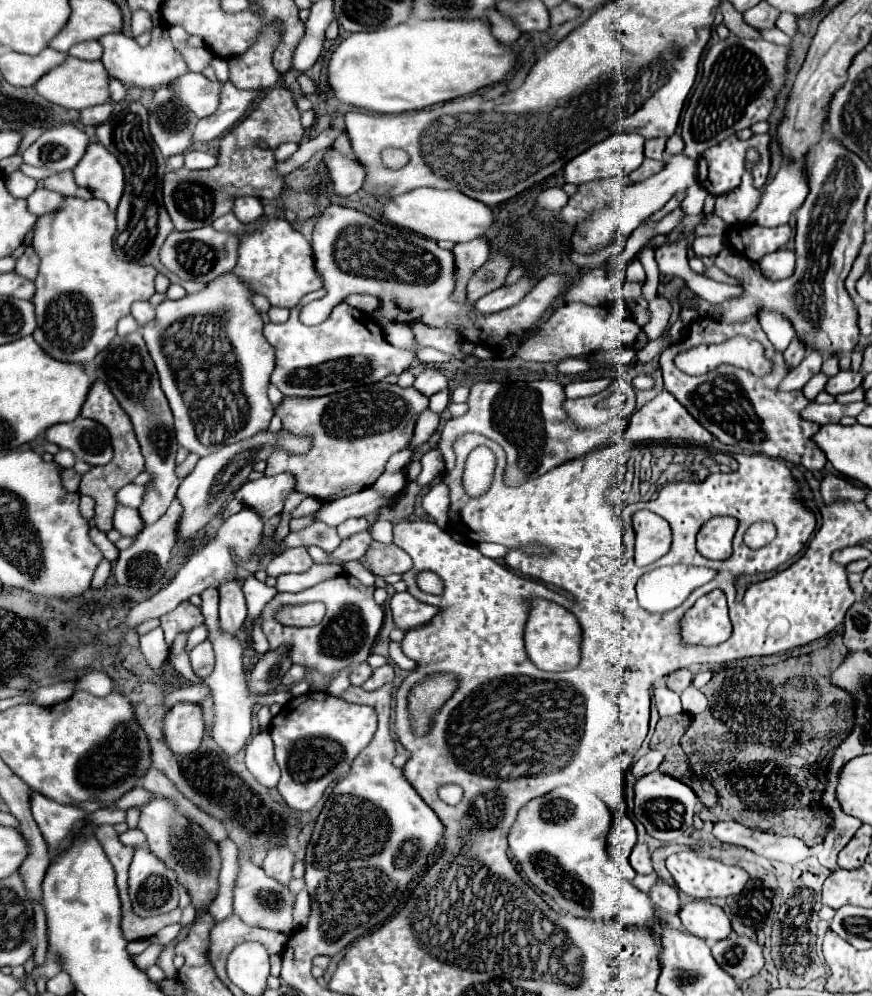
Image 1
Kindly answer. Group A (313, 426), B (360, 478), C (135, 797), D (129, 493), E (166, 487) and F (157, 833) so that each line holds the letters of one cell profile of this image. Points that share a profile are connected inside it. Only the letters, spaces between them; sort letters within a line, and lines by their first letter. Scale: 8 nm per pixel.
A B
C
D
E
F

